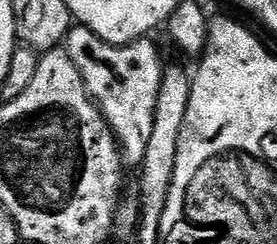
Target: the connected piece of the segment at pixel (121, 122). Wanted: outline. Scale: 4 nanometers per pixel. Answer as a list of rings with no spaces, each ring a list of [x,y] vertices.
[[[74,25],[68,30],[68,36],[62,44],[70,61],[78,65],[78,73],[82,73],[82,81],[89,95],[104,114],[125,164],[133,169],[143,164],[146,145],[150,145],[154,109],[158,105],[158,93],[166,66],[166,59],[160,56],[159,49],[152,41],[145,37],[137,43],[110,45],[90,29]]]

